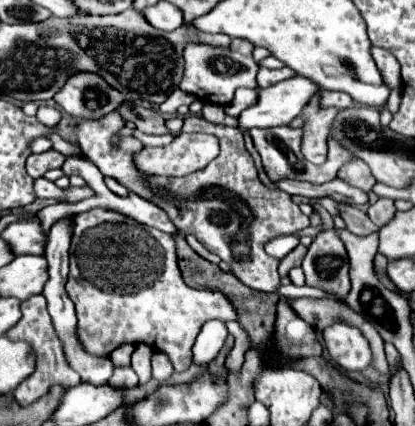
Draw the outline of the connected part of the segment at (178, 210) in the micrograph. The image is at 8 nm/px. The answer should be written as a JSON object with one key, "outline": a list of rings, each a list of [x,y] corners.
{"outline":[[[124,101],[120,105],[120,113],[112,111],[102,119],[82,121],[76,125],[76,135],[82,153],[102,171],[102,175],[114,177],[118,183],[122,183],[136,195],[162,207],[180,231],[192,233],[208,251],[216,253],[224,263],[228,263],[230,273],[238,281],[256,291],[278,291],[278,259],[272,259],[264,253],[264,243],[276,235],[292,235],[298,229],[308,227],[310,221],[298,209],[298,205],[292,203],[288,193],[280,189],[270,189],[260,181],[252,155],[244,147],[240,129],[210,123],[198,115],[188,115],[184,119],[182,131],[214,133],[220,139],[220,155],[214,161],[210,161],[210,165],[202,171],[184,177],[146,177],[138,173],[132,165],[132,153],[142,149],[142,143],[132,135],[122,137],[118,145],[114,143],[114,137],[124,129],[124,119],[120,114],[125,121],[136,123],[138,131],[142,133],[170,133],[164,124],[162,113],[146,109],[132,101]]]}

